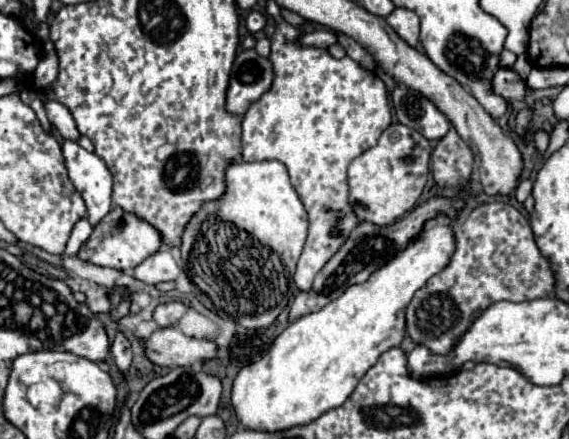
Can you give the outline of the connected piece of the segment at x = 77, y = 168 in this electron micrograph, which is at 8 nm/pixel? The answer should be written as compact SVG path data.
M67 140L63 144L63 156L69 178L85 200L87 220L95 226L111 210L113 176L97 154L87 152L77 142Z

